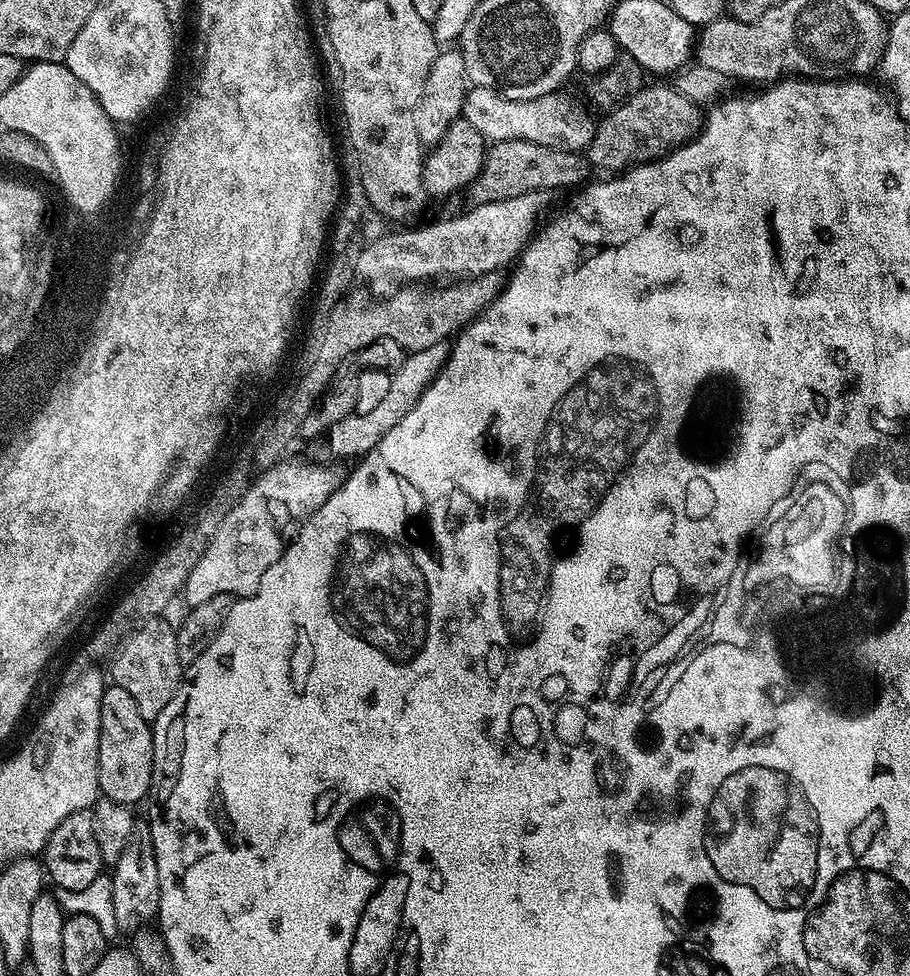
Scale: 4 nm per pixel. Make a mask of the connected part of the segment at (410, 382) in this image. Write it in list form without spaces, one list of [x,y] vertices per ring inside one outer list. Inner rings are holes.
[[[443,343],[426,346],[426,350],[407,353],[404,361],[389,375],[392,377],[388,380],[388,389],[377,398],[373,408],[368,408],[365,412],[354,410],[349,416],[343,416],[338,422],[334,422],[328,429],[326,441],[328,440],[329,454],[362,458],[374,446],[378,446],[381,438],[390,434],[390,430],[394,430],[394,426],[398,426],[398,422],[402,422],[402,418],[426,390],[428,383],[438,375],[444,361],[448,359],[449,351],[449,345]]]

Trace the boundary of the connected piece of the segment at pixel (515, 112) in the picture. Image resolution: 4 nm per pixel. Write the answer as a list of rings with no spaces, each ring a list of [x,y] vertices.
[[[469,87],[464,93],[464,111],[462,119],[465,120],[482,134],[485,141],[495,142],[498,140],[525,140],[526,142],[538,142],[538,146],[550,146],[551,148],[561,148],[567,152],[580,152],[587,149],[592,140],[592,135],[596,132],[594,120],[588,117],[588,112],[580,104],[575,104],[564,90],[557,90],[539,96],[533,100],[508,100],[500,92],[495,92],[489,88]]]

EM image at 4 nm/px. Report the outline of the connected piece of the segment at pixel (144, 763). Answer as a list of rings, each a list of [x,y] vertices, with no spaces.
[[[109,683],[102,694],[102,722],[100,723],[100,745],[98,746],[100,790],[103,799],[119,804],[136,806],[136,803],[154,785],[152,766],[152,724],[142,718],[138,702],[130,698],[122,686]]]

